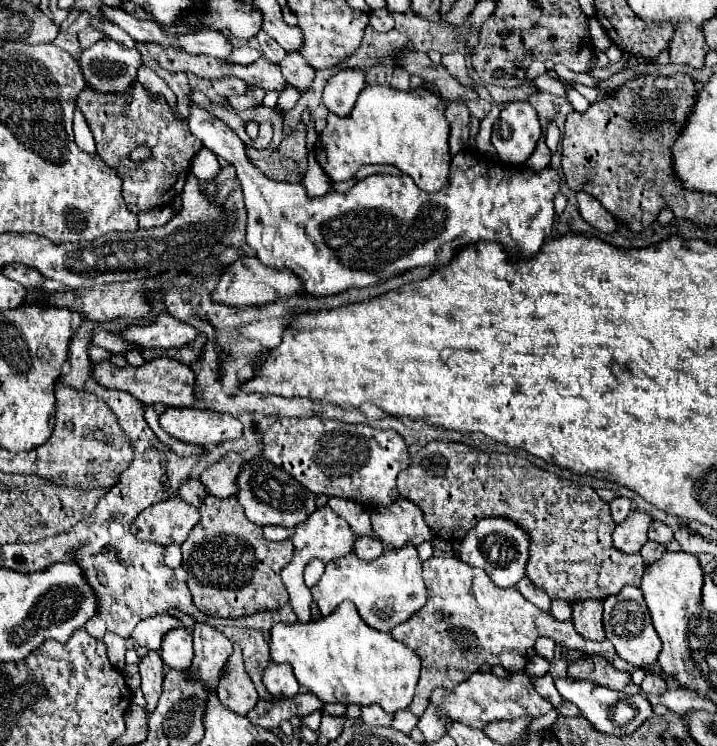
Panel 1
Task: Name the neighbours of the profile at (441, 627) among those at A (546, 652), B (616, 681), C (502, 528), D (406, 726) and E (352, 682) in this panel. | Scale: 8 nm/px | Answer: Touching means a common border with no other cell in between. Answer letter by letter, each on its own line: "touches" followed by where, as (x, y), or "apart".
A: touches (547, 637)
B: touches (609, 662)
C: touches (485, 573)
D: touches (413, 713)
E: touches (419, 668)

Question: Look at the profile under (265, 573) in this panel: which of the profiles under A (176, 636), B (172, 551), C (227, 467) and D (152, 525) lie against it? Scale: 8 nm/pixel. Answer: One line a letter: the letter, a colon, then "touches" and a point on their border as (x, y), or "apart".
A: apart
B: touches (181, 555)
C: touches (219, 496)
D: touches (193, 527)

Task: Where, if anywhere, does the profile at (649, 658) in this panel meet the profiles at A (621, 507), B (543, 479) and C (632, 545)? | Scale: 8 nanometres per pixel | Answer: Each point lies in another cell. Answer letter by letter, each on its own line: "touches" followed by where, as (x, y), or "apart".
A: apart
B: touches (620, 589)
C: apart

